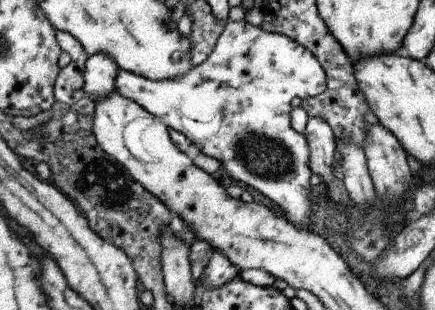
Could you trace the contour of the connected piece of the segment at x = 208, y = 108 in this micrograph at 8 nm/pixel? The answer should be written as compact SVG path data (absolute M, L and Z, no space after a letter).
M244 19L235 23L230 21L210 58L204 64L195 66L188 75L153 81L124 70L119 75L117 90L138 101L150 113L162 119L171 130L184 133L206 156L222 162L232 180L243 182L276 203L287 221L304 229L304 225L310 221L310 211L312 219L315 211L315 208L310 209L308 199L312 177L311 149L307 138L290 127L290 111L293 111L290 101L294 97L304 99L323 93L326 79L319 60L306 47L283 34L262 33L260 27Z

